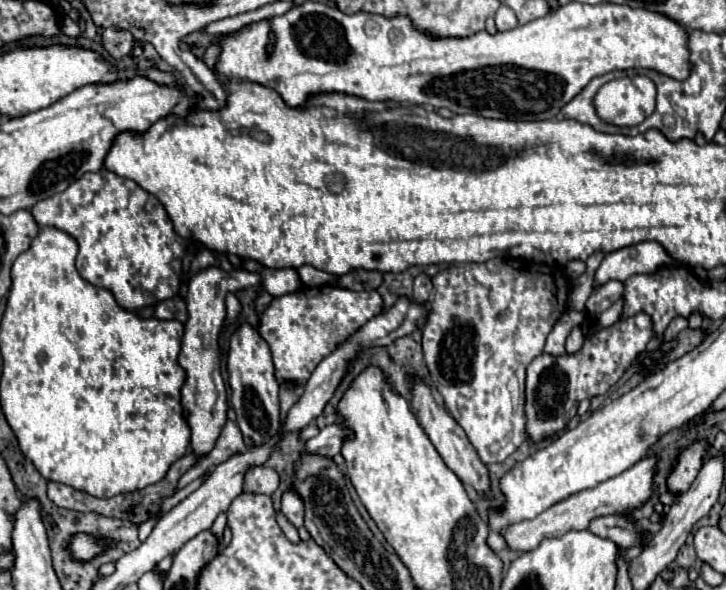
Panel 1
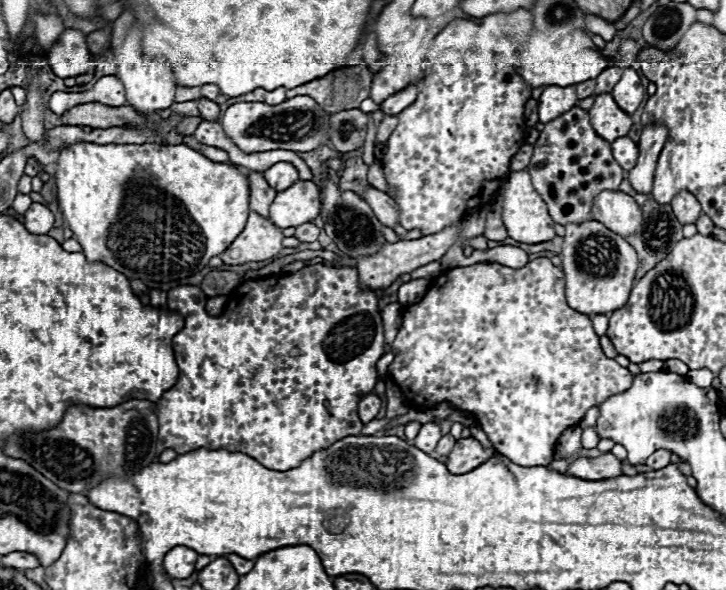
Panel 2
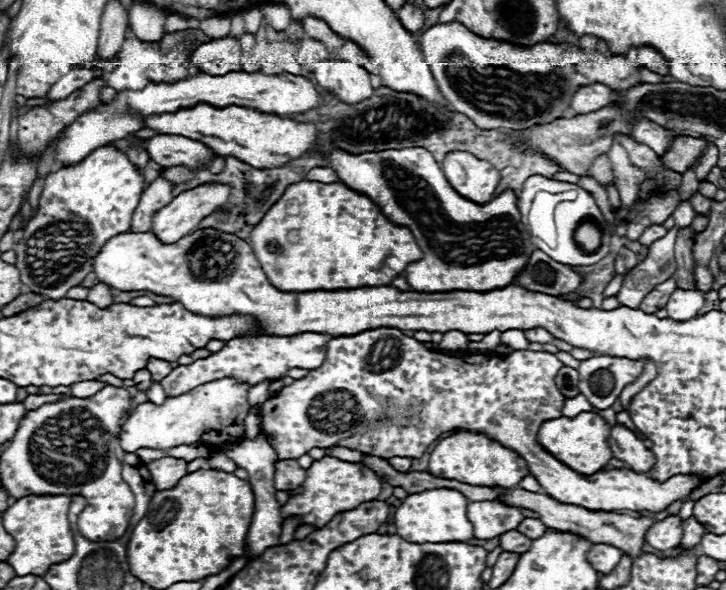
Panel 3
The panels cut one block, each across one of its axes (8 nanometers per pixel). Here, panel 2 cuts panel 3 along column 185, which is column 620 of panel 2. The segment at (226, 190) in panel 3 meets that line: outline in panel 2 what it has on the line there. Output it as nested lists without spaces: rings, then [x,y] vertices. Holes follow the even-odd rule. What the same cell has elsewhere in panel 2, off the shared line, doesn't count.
[[[614,190],[600,192],[594,202],[594,220],[602,222],[608,230],[620,236],[632,236],[642,230],[642,210],[632,196]]]

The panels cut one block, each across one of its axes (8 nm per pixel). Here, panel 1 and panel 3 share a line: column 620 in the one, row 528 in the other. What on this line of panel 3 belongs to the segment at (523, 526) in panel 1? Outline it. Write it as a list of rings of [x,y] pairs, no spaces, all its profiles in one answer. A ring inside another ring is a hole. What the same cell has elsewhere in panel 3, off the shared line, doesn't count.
[[[496,500],[470,502],[466,514],[474,526],[474,536],[480,540],[490,540],[508,530],[514,530],[524,520],[520,508],[510,508]]]

